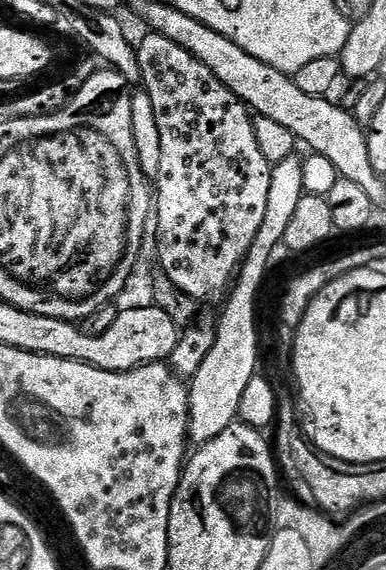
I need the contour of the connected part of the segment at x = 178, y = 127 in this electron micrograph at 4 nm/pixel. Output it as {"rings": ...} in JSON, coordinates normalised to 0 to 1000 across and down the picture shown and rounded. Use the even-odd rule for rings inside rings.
{"rings":[[[386,54],[378,65],[368,68],[365,79],[352,81],[360,118],[365,119],[365,142],[370,158],[391,170],[391,182],[402,195],[402,211],[409,216],[415,235],[415,256],[420,260],[420,277],[415,281],[412,304],[402,316],[402,395],[407,388],[407,451],[412,468],[438,484],[443,496],[464,504],[484,518],[495,518],[503,528],[528,532],[539,521],[570,523],[575,516],[596,505],[609,481],[624,468],[645,437],[655,432],[661,412],[671,412],[671,398],[681,398],[681,377],[692,377],[692,342],[702,335],[702,300],[707,291],[697,288],[694,279],[681,272],[681,265],[666,249],[661,223],[655,221],[658,200],[645,186],[632,184],[611,167],[593,158],[567,139],[557,139],[557,128],[536,111],[505,104],[495,89],[464,82],[464,75],[443,75],[422,61]]]}

